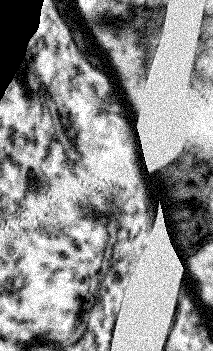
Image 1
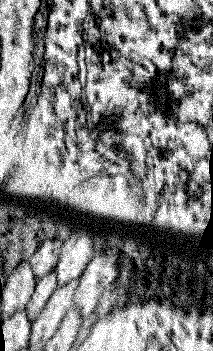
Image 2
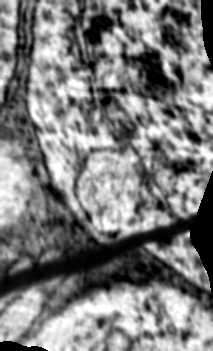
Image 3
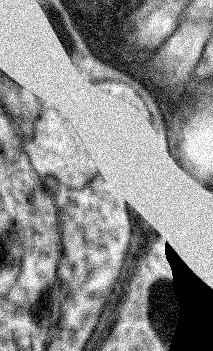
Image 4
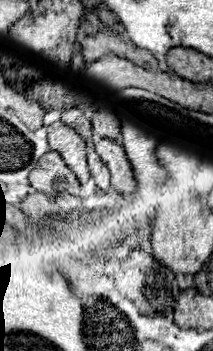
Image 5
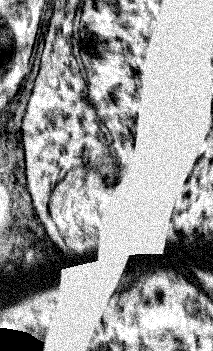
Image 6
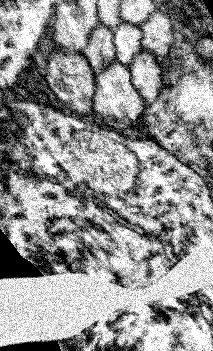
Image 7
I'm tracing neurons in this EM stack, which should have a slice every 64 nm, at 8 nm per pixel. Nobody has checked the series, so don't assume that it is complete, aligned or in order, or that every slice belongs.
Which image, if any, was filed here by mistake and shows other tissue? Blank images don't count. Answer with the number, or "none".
5

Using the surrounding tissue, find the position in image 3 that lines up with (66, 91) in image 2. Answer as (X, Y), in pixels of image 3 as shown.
(68, 60)

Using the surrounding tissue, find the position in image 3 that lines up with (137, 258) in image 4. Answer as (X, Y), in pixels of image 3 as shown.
(11, 73)

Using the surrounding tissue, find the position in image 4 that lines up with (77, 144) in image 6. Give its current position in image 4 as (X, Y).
(80, 211)

